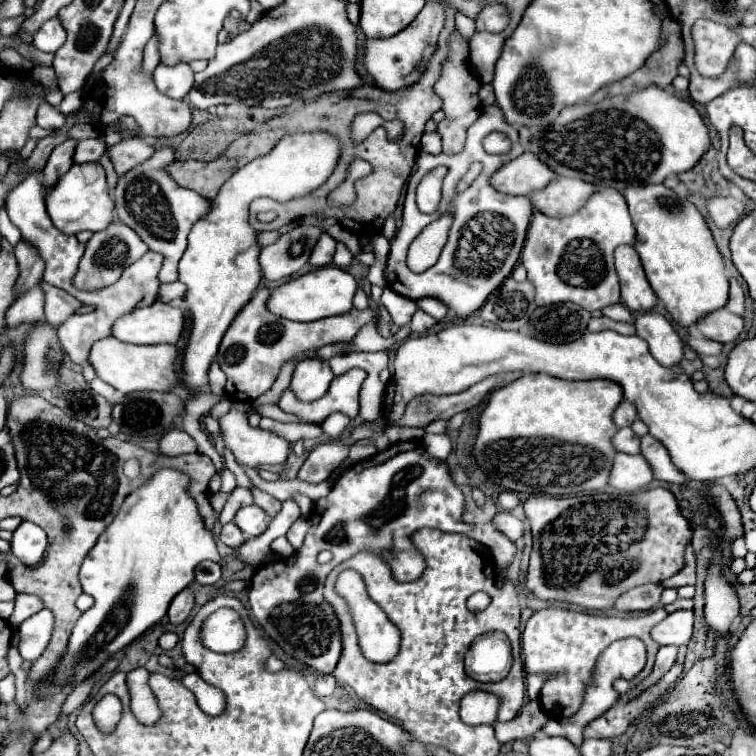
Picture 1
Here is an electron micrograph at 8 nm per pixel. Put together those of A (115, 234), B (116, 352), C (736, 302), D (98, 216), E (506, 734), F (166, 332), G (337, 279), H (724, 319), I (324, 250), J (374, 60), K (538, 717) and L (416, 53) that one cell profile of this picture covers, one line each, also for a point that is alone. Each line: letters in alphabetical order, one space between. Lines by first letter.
A
B
C
D
E K
F
G
H
I
J L

